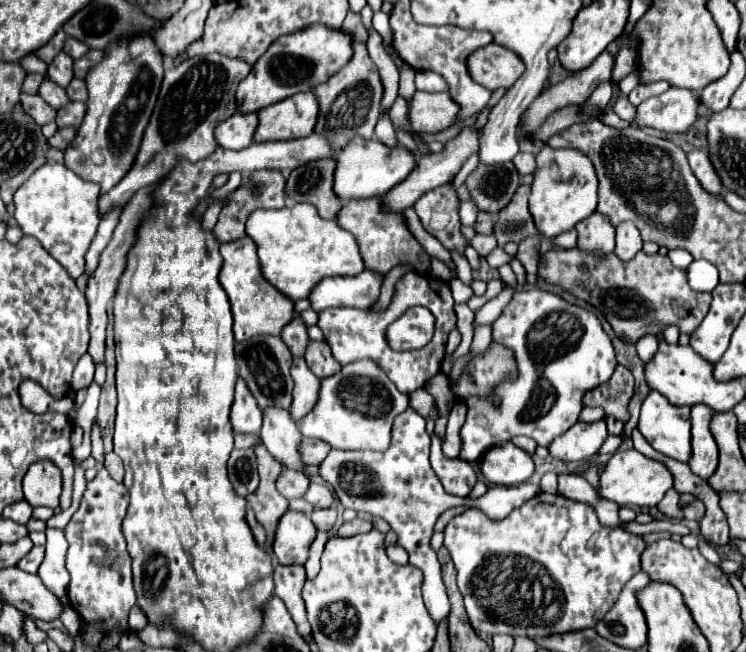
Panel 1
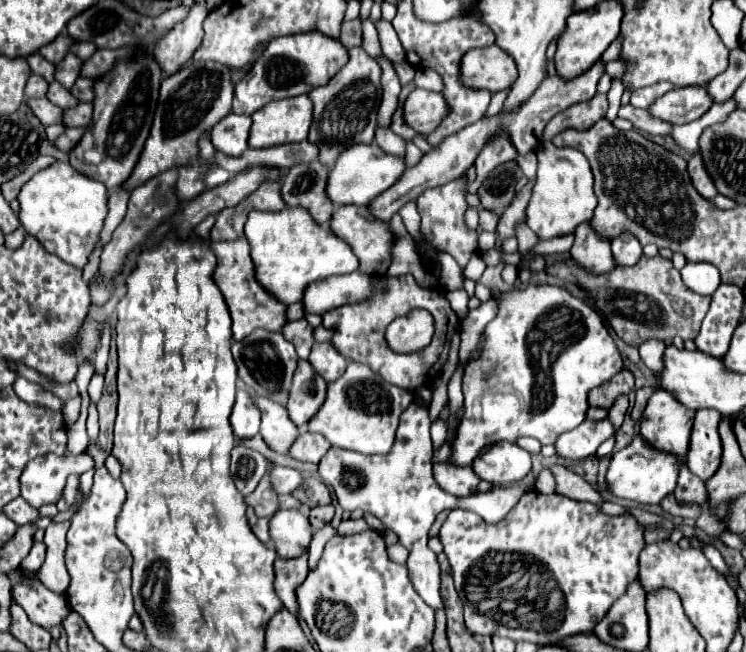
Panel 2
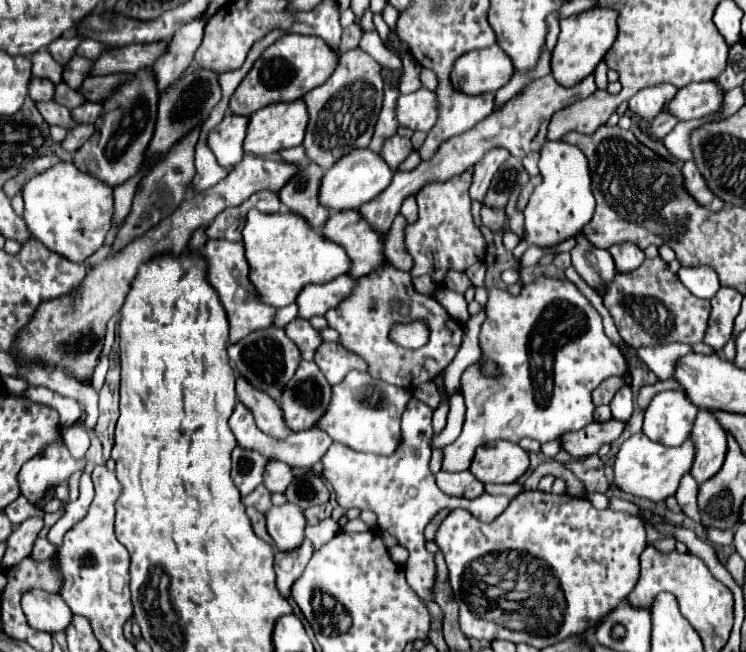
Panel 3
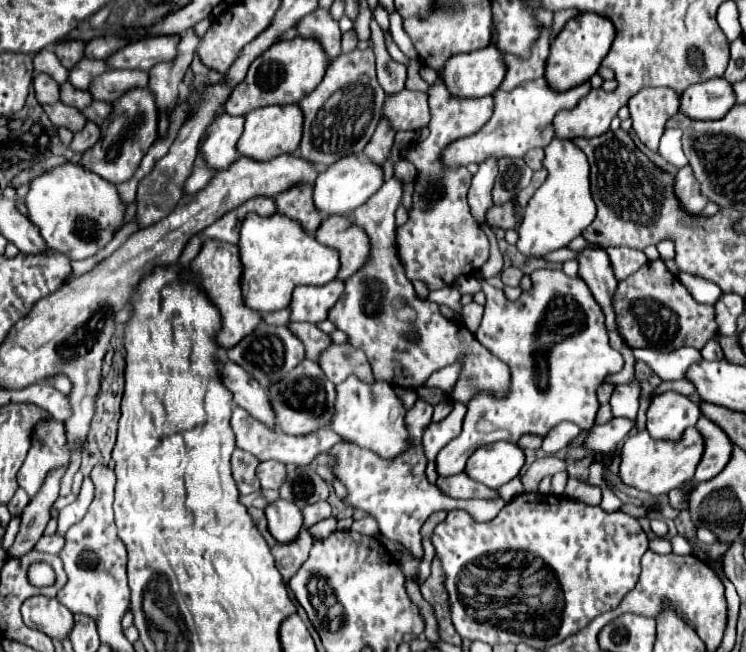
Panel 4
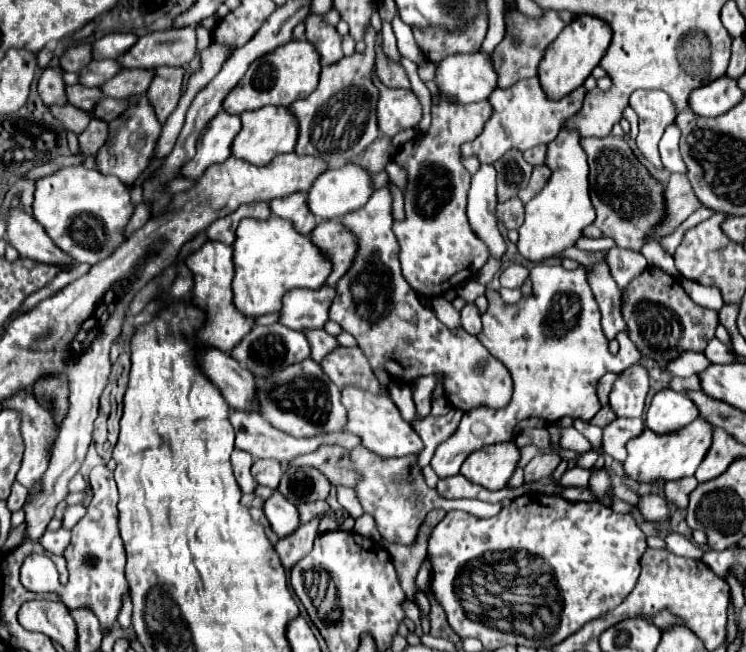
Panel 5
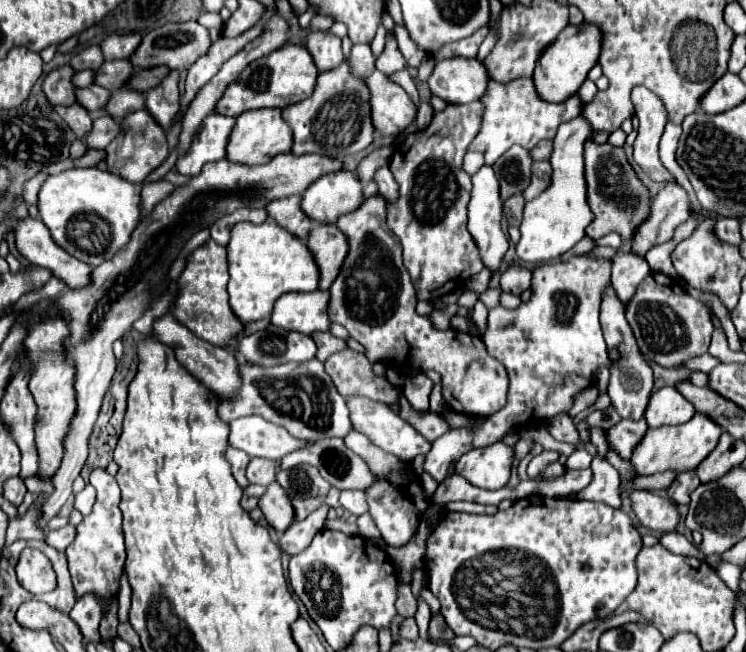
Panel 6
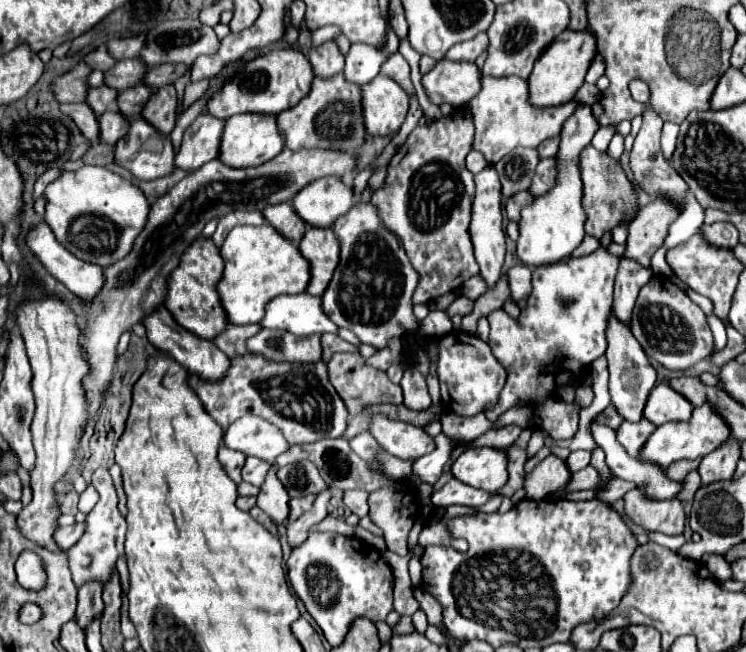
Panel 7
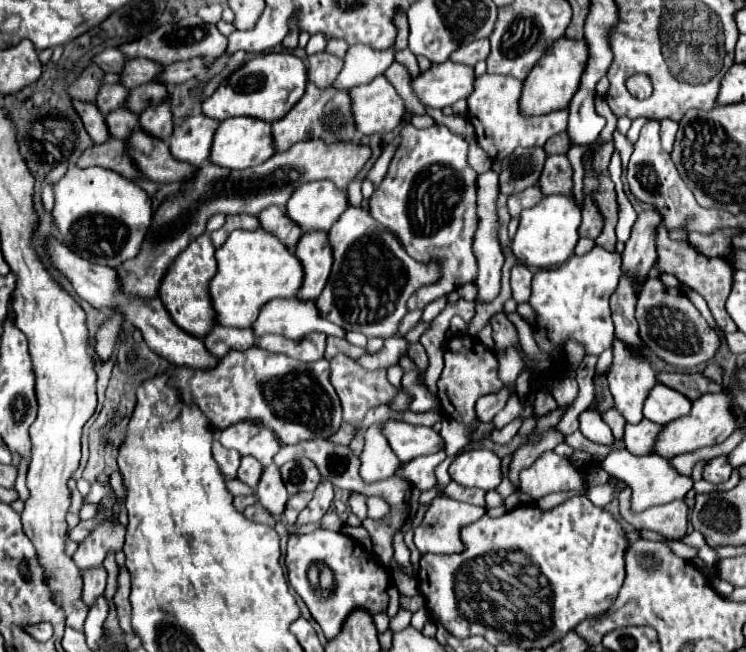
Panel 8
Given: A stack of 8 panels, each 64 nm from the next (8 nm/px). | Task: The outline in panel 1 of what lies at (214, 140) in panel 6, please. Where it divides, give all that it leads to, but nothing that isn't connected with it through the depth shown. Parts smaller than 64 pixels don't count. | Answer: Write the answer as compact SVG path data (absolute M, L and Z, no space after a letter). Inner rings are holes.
M236 112L228 120L220 122L214 130L214 136L222 148L242 150L254 142L254 132L258 126L256 114L240 114Z

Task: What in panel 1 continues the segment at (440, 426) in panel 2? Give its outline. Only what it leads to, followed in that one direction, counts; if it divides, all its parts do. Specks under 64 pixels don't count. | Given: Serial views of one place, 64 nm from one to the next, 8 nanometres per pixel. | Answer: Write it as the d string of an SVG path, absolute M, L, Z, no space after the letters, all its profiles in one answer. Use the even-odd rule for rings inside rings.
M432 436L432 450L430 450L430 464L440 478L442 486L448 494L454 496L468 496L472 486L476 484L476 472L468 462L460 458L446 458L442 454L442 442L438 436Z

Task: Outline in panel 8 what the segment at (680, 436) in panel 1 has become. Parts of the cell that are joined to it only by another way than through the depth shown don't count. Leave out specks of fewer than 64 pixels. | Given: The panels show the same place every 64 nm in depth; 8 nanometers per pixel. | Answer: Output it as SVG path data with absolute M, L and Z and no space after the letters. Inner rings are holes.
M656 384L644 402L644 418L656 424L668 424L676 418L686 416L690 408L692 408L692 402L688 402L684 394L664 384Z

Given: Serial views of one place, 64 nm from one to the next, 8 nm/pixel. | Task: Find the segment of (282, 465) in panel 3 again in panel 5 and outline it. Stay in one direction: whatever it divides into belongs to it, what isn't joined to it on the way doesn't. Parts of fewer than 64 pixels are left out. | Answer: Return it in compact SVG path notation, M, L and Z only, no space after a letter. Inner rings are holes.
M256 460L252 466L252 476L256 478L256 482L262 486L268 486L272 490L278 488L282 474L284 474L284 470L278 460Z

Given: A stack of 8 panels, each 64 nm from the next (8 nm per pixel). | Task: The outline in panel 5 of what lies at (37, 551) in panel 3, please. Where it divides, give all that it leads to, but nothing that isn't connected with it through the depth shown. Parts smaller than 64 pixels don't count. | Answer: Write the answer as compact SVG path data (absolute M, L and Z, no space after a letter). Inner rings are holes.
M56 530L56 532L44 532L44 536L40 538L40 544L44 546L44 550L48 550L50 554L62 554L64 548L70 542L70 530Z

